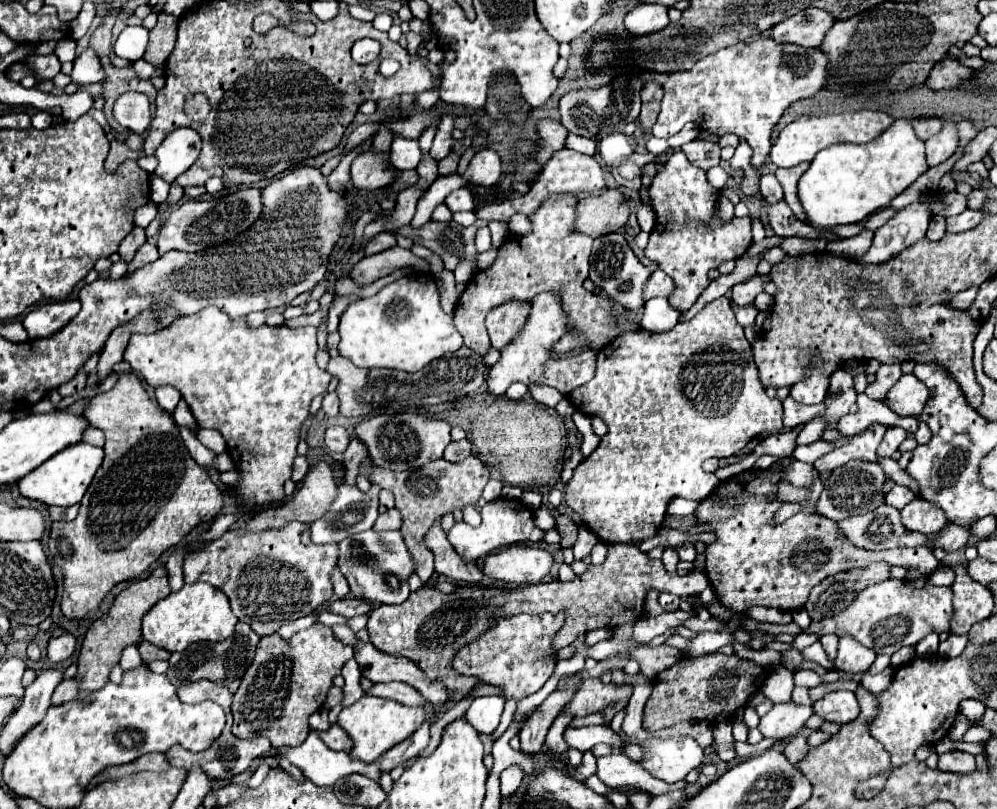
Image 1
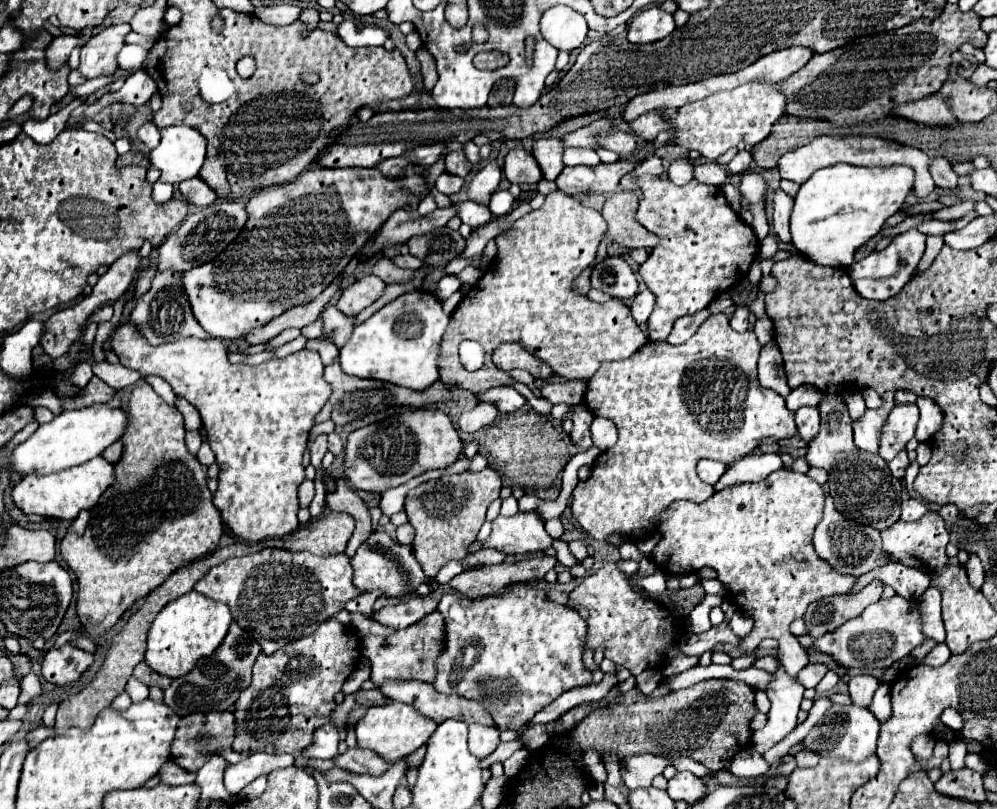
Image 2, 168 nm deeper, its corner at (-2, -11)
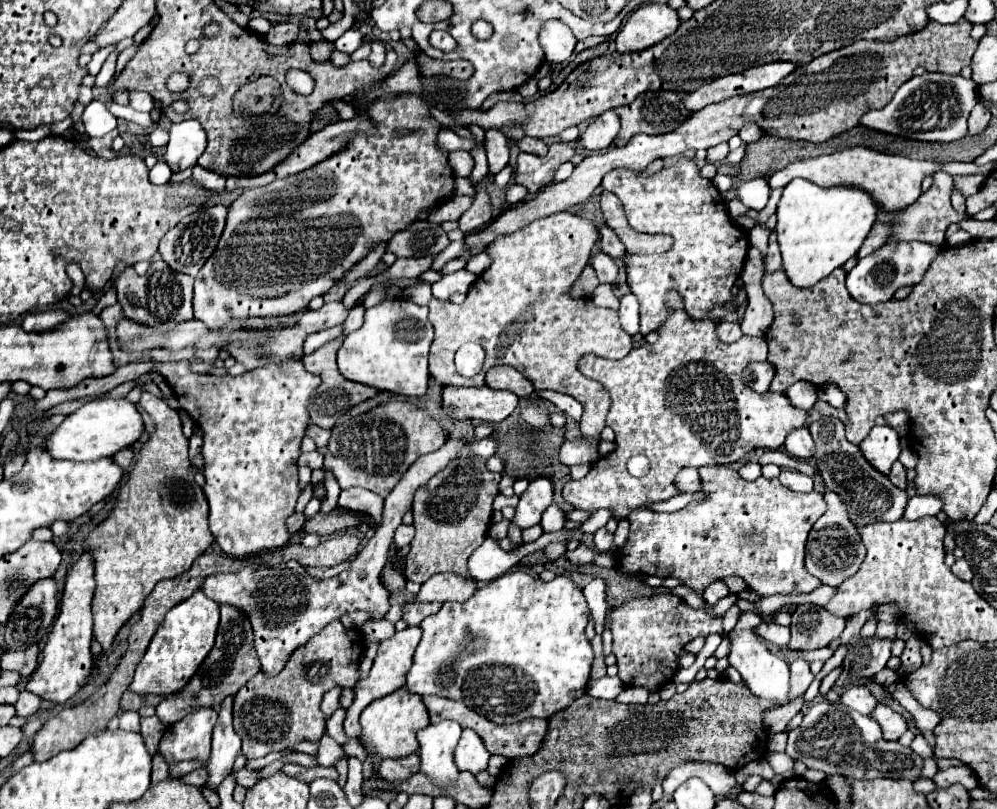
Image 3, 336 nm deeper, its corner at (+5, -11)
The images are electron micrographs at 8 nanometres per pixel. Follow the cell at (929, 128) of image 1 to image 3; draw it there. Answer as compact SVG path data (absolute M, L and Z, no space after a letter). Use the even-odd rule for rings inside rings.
M934 173L932 175L932 187L928 193L920 195L918 201L910 207L906 207L900 215L894 217L894 223L896 223L896 229L892 233L892 239L890 241L912 241L912 239L918 239L918 241L924 241L924 243L932 243L932 245L942 245L944 243L944 231L950 223L958 223L960 219L966 219L968 215L958 215L952 205L950 205L950 196L953 189L953 176L948 173Z

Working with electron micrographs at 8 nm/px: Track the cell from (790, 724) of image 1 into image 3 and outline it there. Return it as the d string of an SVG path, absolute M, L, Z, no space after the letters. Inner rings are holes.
M742 613L738 625L730 631L730 639L732 639L732 649L728 653L728 661L730 665L742 675L746 687L760 699L768 699L776 705L786 705L788 703L788 693L790 693L790 679L788 679L788 665L784 659L772 655L764 643L762 637L758 637L754 633L754 627L760 623L762 619L756 613Z

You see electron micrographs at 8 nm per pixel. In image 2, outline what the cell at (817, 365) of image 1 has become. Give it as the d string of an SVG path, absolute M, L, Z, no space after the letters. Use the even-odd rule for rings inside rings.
M801 407L795 413L795 421L797 421L799 437L805 443L811 443L819 431L819 409L817 407Z

